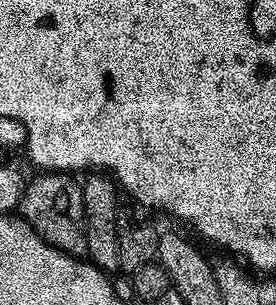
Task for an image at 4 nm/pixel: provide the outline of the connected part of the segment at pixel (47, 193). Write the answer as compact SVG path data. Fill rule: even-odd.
M35 175L26 182L23 194L19 200L18 216L45 239L53 247L57 247L62 253L68 253L71 257L86 258L86 219L85 203L83 202L83 185L71 175Z

